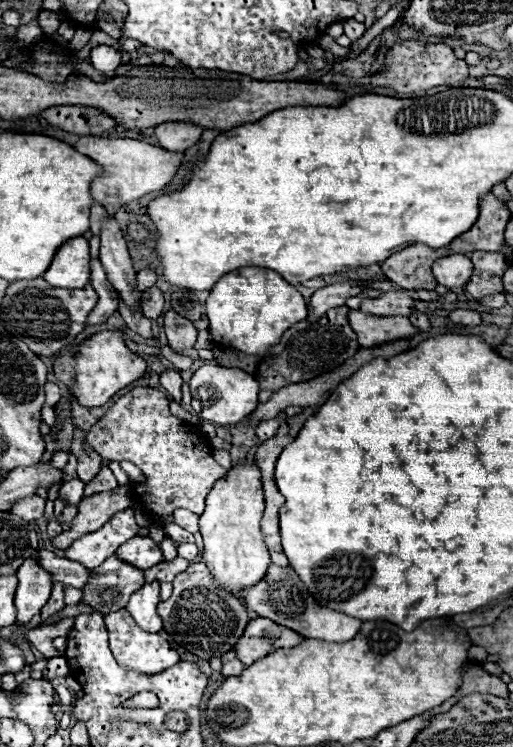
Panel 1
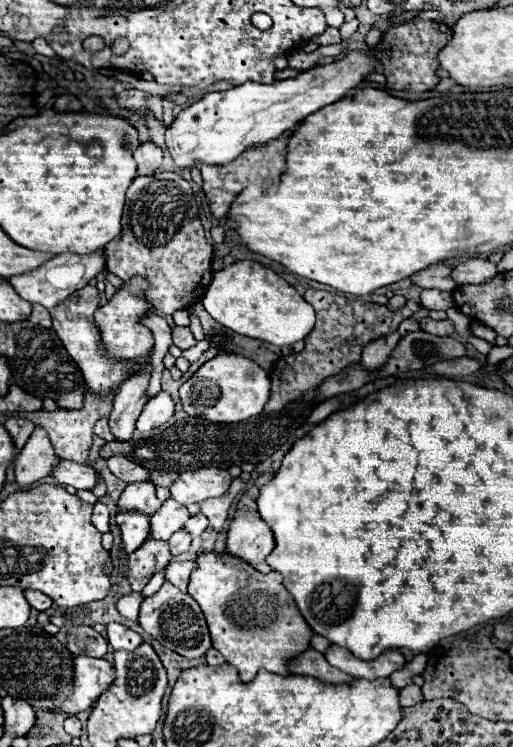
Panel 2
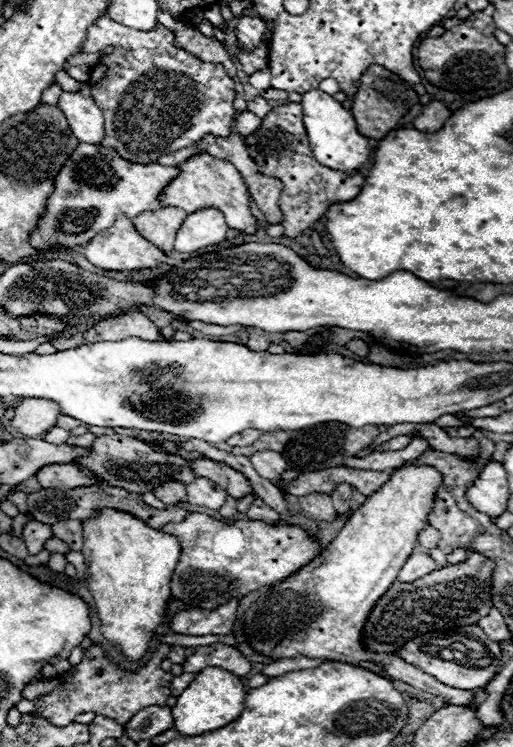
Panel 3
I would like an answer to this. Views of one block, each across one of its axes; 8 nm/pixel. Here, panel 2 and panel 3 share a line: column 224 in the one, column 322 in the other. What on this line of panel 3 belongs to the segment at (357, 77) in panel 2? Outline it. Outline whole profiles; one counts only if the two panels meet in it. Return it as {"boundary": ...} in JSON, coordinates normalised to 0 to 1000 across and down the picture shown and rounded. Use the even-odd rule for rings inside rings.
{"boundary":[[[604,120],[589,126],[589,147],[593,147],[593,171],[604,185],[604,198],[616,209],[616,214],[628,222],[639,222],[647,228],[702,228],[721,217],[721,190],[713,182],[702,182],[694,163],[686,161],[686,153],[643,126],[628,120]]]}

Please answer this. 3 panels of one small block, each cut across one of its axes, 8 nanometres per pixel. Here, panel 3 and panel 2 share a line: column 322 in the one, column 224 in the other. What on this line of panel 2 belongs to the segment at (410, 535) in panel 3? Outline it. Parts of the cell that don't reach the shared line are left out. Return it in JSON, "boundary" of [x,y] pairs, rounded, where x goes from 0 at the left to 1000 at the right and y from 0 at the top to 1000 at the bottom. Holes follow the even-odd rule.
{"boundary":[[[394,736],[382,744],[382,763],[370,771],[366,795],[390,809],[390,814],[402,825],[409,851],[413,851],[413,865],[441,881],[444,889],[464,894],[468,908],[476,913],[487,913],[507,894],[534,900],[534,902],[550,902],[550,905],[565,902],[558,894],[558,881],[581,878],[604,867],[604,854],[612,846],[589,827],[589,822],[577,814],[561,790],[550,784],[550,768],[542,768],[542,766],[507,768],[480,750],[472,752],[472,747],[448,744],[444,739]]]}

